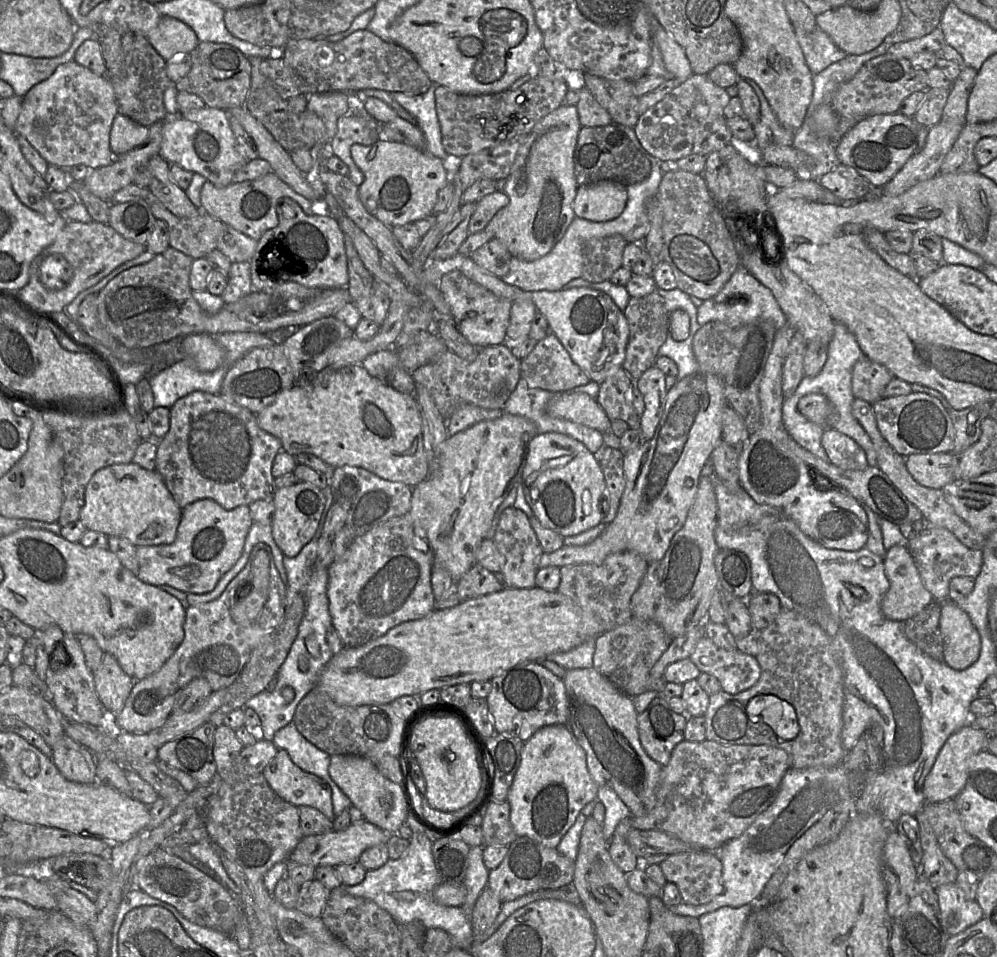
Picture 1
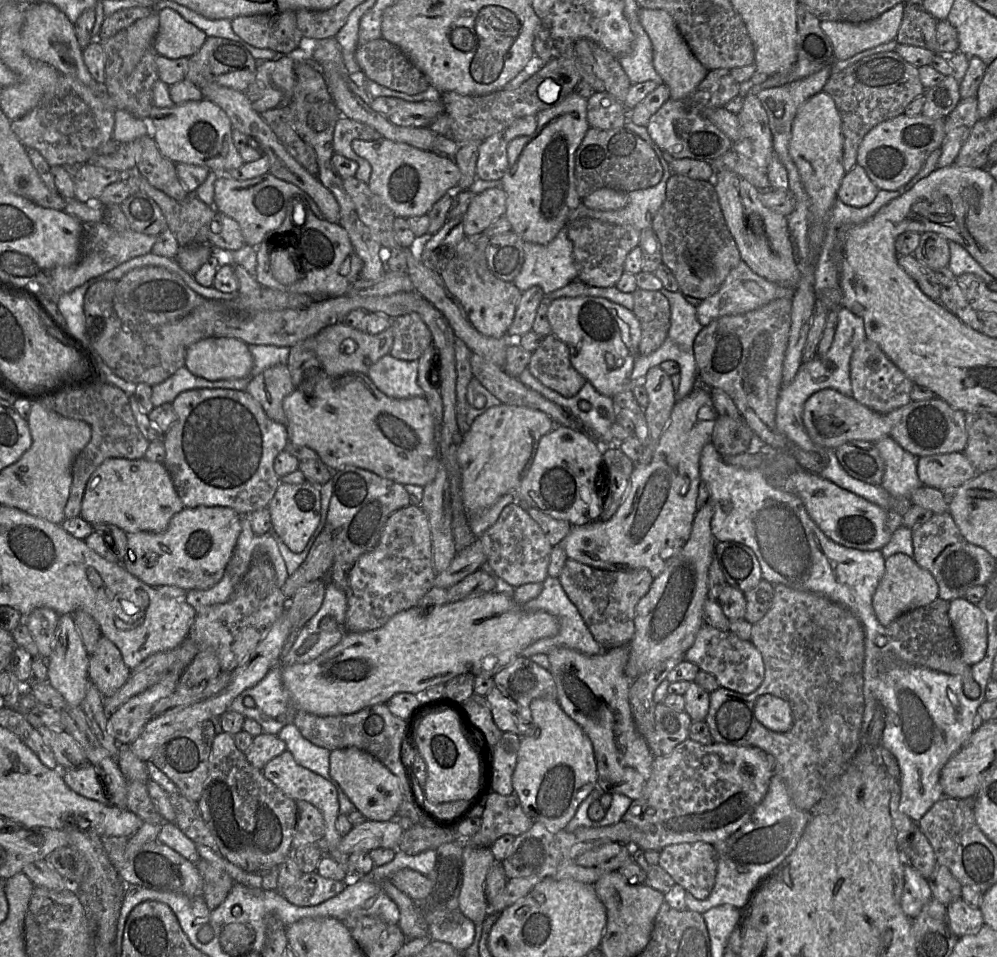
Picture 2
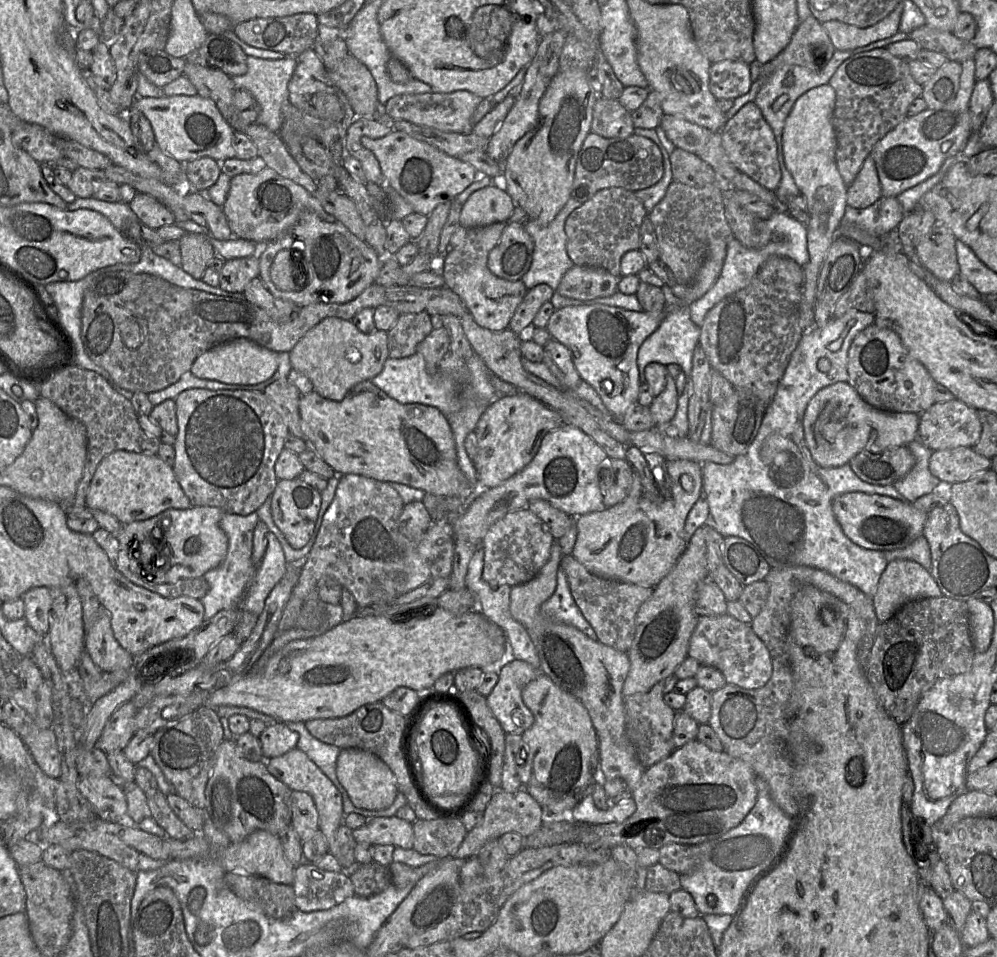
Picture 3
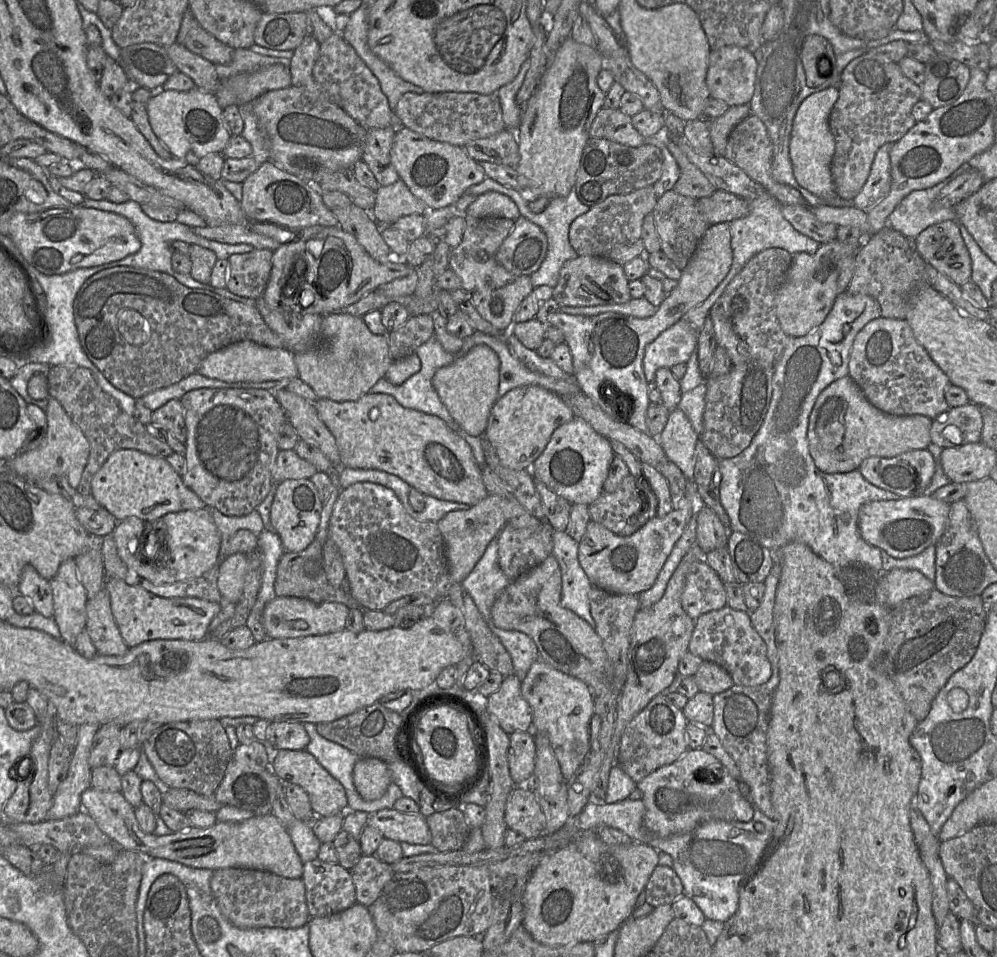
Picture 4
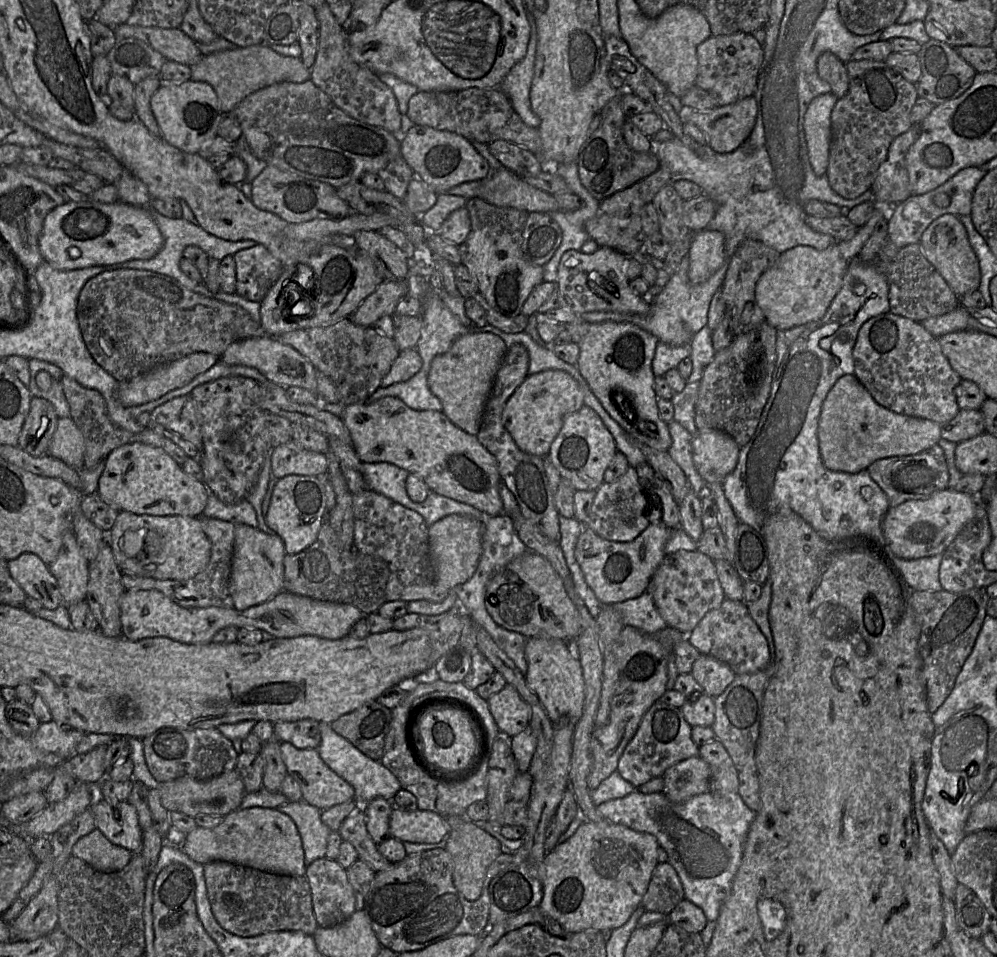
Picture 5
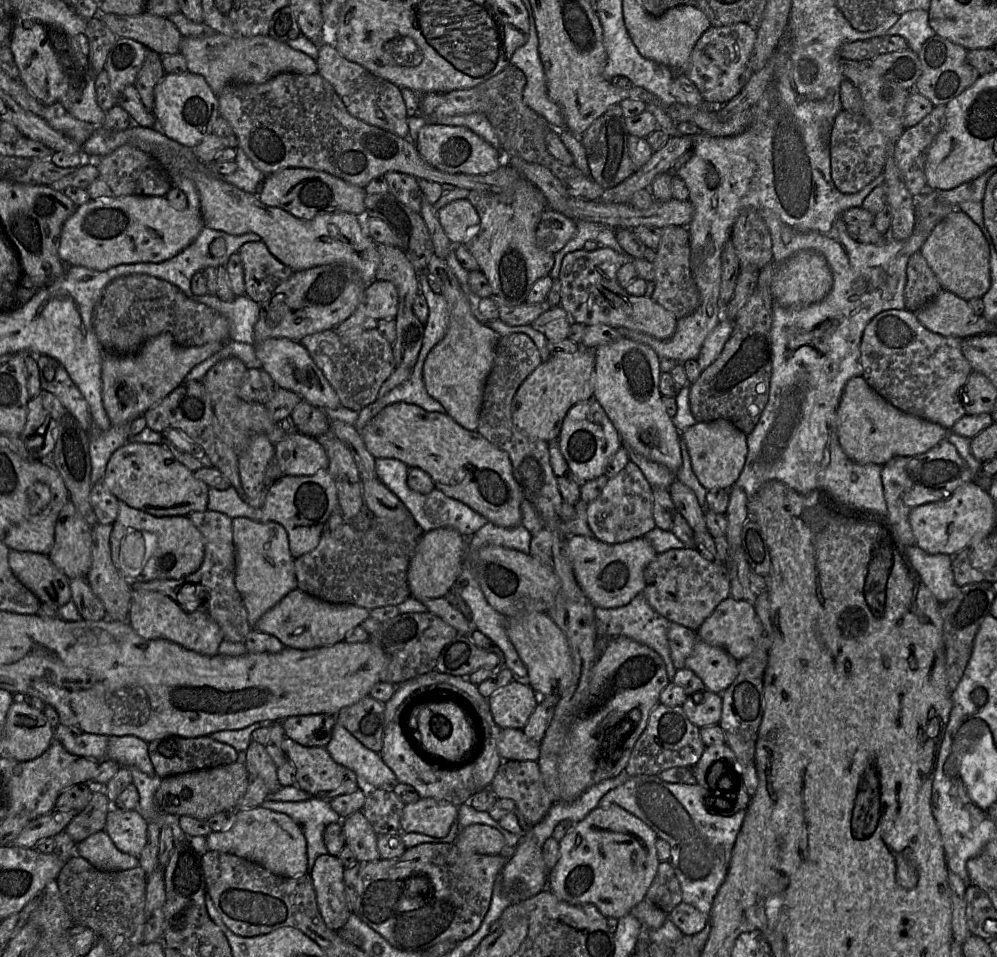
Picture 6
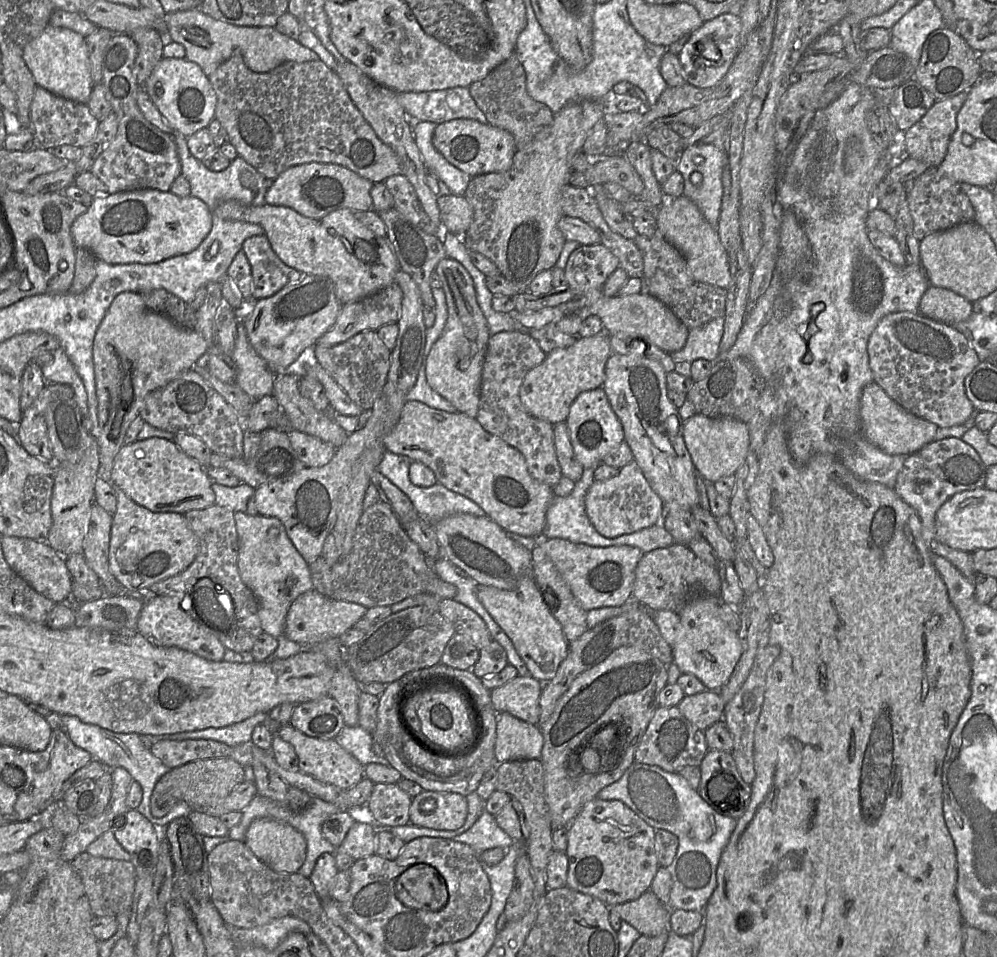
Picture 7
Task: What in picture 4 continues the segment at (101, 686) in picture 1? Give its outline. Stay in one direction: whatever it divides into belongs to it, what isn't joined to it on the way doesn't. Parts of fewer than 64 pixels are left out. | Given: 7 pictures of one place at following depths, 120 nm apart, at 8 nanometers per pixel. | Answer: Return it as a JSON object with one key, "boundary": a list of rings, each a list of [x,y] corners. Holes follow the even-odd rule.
{"boundary":[[[105,586],[87,601],[86,631],[100,655],[123,656],[130,650],[114,619]]]}

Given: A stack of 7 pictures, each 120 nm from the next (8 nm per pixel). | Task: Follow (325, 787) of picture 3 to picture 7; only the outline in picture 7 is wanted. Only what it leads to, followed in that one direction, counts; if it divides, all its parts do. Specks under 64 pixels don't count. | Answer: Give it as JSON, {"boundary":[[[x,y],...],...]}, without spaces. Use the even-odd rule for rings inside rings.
{"boundary":[[[290,724],[281,726],[278,736],[294,747],[299,759],[299,771],[311,775],[319,781],[347,790],[357,785],[364,778],[364,766],[340,746],[335,739],[310,737]]]}

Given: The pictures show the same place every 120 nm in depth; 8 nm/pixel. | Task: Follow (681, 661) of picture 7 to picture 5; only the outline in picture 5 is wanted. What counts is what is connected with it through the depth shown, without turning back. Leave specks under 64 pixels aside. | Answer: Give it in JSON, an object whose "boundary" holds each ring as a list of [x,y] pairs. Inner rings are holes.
{"boundary":[[[700,655],[694,661],[690,673],[702,692],[712,698],[721,695],[736,677],[727,664],[707,655]]]}

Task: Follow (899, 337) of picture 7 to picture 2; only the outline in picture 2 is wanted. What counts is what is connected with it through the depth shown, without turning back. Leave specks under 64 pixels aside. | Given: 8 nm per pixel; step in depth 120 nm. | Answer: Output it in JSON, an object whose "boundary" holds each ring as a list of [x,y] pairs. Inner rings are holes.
{"boundary":[[[868,339],[862,341],[851,356],[850,380],[852,397],[860,404],[882,414],[888,414],[910,403],[910,393],[915,385],[890,361],[876,343]]]}

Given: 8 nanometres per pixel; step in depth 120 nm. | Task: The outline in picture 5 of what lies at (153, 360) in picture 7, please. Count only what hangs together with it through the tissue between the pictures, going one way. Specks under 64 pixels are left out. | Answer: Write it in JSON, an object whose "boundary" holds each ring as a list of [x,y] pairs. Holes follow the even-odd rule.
{"boundary":[[[194,352],[178,360],[160,364],[145,374],[119,383],[117,400],[127,408],[156,400],[172,390],[185,386],[196,376],[210,369],[219,360],[220,356],[212,353]]]}

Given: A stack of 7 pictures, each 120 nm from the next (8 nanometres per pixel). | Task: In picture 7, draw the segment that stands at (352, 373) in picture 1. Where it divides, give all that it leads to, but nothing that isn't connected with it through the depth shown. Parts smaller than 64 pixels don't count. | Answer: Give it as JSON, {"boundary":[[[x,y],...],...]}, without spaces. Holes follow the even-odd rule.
{"boundary":[[[409,400],[404,404],[397,423],[384,437],[383,442],[385,450],[425,464],[433,471],[438,483],[472,500],[506,532],[521,536],[541,535],[547,508],[555,496],[553,488],[532,478],[523,454],[498,436],[486,431],[476,418],[460,412],[451,413],[431,408],[422,402]]]}

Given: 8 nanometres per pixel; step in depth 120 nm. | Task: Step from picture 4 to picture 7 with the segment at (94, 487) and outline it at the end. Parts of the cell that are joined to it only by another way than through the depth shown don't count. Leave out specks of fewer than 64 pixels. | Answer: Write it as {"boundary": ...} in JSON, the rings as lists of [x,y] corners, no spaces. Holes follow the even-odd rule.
{"boundary":[[[151,437],[124,444],[114,459],[110,480],[134,502],[153,512],[185,514],[215,504],[206,468],[186,455],[173,440]]]}

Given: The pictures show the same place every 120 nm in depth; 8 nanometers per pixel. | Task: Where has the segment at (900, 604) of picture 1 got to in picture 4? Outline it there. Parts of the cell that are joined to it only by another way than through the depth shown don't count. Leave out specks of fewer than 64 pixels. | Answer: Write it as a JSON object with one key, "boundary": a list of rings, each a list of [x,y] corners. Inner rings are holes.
{"boundary":[[[895,568],[883,572],[876,599],[888,609],[903,601],[935,589],[934,582],[917,570]]]}

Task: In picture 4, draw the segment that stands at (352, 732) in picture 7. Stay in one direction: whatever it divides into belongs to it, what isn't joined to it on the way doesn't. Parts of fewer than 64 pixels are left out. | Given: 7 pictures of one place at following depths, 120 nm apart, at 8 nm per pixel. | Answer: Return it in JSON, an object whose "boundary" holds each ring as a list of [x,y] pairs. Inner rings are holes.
{"boundary":[[[309,722],[302,724],[310,738],[305,750],[311,753],[343,785],[347,796],[348,810],[371,814],[391,809],[394,807],[394,803],[403,796],[401,789],[391,782],[381,798],[373,801],[362,799],[353,783],[353,768],[360,757],[344,746],[322,737],[316,730],[316,724]]]}

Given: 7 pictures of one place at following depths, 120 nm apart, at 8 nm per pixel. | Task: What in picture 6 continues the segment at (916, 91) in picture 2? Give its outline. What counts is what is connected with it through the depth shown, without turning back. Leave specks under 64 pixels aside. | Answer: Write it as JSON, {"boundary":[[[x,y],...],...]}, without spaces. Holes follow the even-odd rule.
{"boundary":[[[840,59],[845,78],[859,90],[863,100],[861,114],[841,110],[830,132],[831,177],[836,188],[844,194],[857,193],[884,171],[889,149],[895,147],[905,130],[903,114],[910,90],[881,77],[870,63]]]}

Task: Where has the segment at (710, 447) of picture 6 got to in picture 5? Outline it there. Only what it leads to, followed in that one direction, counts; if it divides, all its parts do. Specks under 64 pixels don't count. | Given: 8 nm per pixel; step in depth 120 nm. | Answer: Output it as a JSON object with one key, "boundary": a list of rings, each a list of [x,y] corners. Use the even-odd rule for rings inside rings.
{"boundary":[[[719,430],[697,432],[692,439],[694,466],[705,483],[721,483],[738,461],[741,447]]]}

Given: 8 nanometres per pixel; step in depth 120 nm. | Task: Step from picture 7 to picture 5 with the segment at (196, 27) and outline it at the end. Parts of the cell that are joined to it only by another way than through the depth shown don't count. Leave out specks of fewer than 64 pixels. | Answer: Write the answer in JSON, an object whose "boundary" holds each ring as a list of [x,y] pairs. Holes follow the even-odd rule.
{"boundary":[[[265,43],[248,47],[236,47],[203,55],[201,60],[191,66],[191,79],[209,83],[215,90],[222,112],[232,111],[244,98],[262,88],[279,82],[301,83],[310,78],[310,69],[306,68],[298,57],[283,56],[275,52]]]}

